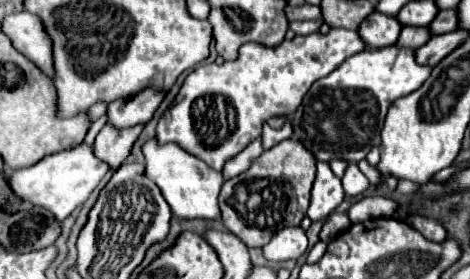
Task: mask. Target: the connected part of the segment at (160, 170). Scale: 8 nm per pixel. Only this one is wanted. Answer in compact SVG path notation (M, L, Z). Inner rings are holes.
M150 138L142 146L142 154L146 158L146 176L162 190L162 196L170 204L174 216L208 218L208 220L220 218L218 194L224 184L224 178L220 172L210 170L210 166L206 166L206 162L202 162L200 158L182 150L174 142L160 144L156 138Z

